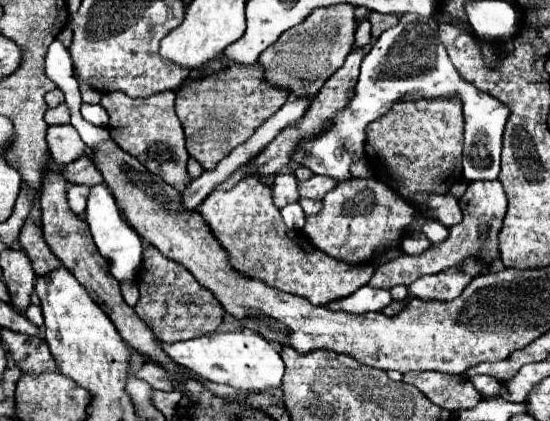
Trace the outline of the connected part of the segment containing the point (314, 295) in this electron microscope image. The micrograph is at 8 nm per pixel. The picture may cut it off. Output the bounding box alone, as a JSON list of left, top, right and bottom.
[197,175,373,305]

